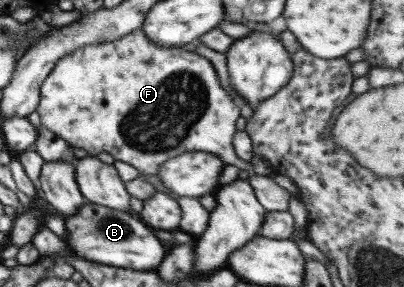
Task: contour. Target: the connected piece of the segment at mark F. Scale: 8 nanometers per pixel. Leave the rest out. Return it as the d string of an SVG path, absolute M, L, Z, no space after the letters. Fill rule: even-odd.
M137 28L118 40L85 44L58 59L39 86L35 111L39 114L40 124L70 146L86 150L88 155L107 152L114 160L126 162L142 174L156 175L158 166L168 158L198 150L215 154L224 164L246 171L248 178L254 177L249 161L240 160L235 155L232 137L239 108L222 90L214 67L184 47L160 48L154 45L143 30ZM188 132L190 142L182 142Z

